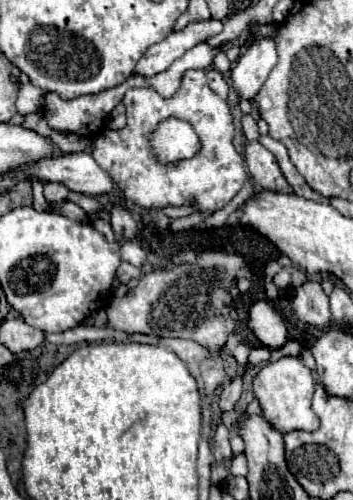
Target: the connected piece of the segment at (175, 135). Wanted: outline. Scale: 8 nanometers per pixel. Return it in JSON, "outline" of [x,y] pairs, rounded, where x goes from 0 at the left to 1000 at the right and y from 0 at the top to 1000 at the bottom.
{"outline":[[[465,240],[442,256],[431,272],[431,288],[453,324],[465,328],[538,316],[567,296],[555,264],[538,256],[538,248],[516,240]]]}

